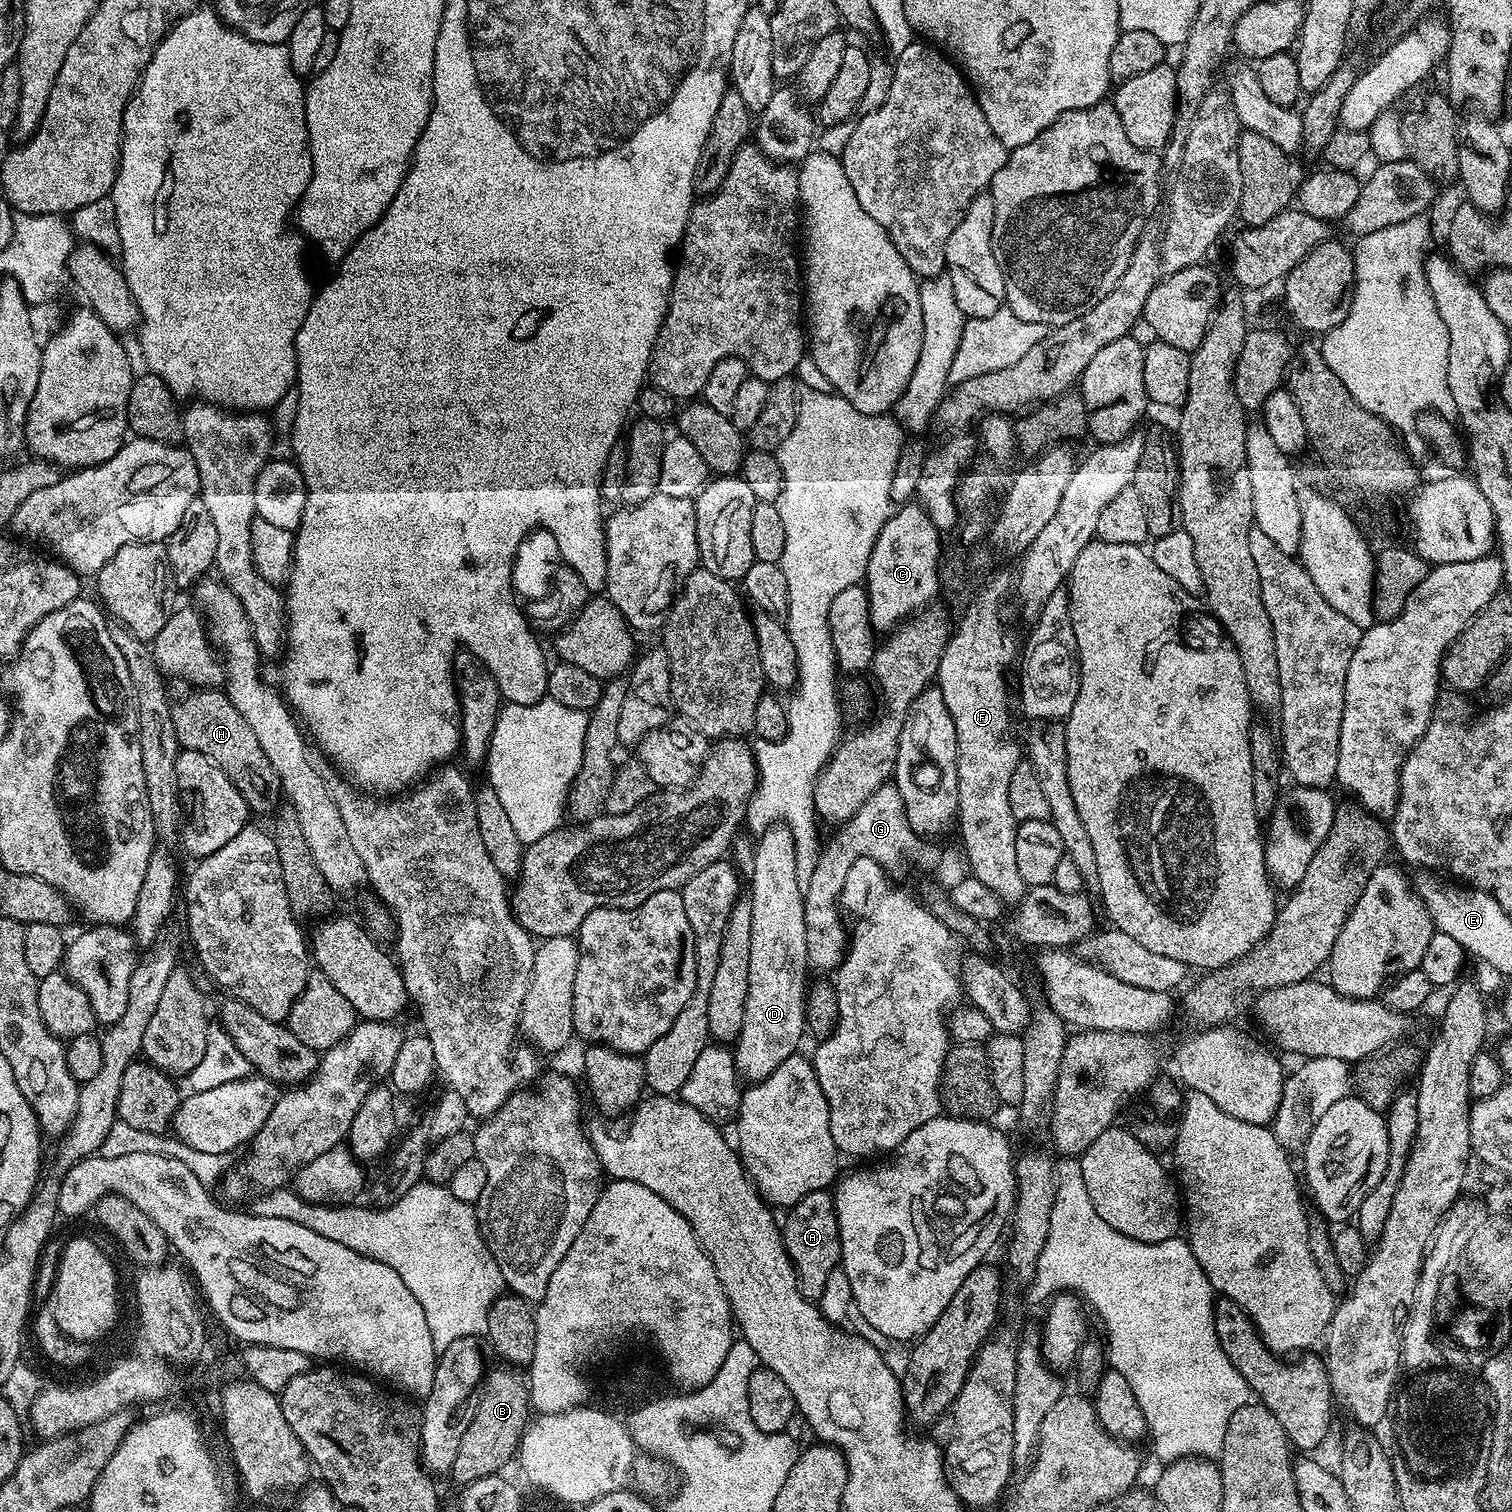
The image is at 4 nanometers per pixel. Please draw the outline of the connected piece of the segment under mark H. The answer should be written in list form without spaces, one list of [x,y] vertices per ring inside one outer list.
[[[219,687],[188,690],[180,701],[172,704],[172,717],[174,734],[181,749],[200,751],[206,758],[210,758],[210,762],[216,763],[237,787],[238,793],[242,794],[253,813],[271,814],[281,807],[278,770],[274,770],[270,758],[266,758],[246,718],[234,710],[234,702],[230,702],[227,691]]]

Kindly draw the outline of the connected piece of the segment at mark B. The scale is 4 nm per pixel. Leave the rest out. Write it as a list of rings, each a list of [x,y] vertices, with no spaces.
[[[499,1367],[493,1372],[491,1369],[485,1375],[479,1389],[480,1397],[477,1400],[475,1397],[474,1407],[471,1409],[472,1417],[468,1424],[463,1425],[464,1433],[450,1471],[450,1476],[457,1480],[457,1485],[463,1486],[478,1478],[497,1475],[503,1469],[500,1467],[511,1456],[513,1459],[517,1455],[524,1429],[530,1423],[530,1397],[525,1377],[515,1367]]]

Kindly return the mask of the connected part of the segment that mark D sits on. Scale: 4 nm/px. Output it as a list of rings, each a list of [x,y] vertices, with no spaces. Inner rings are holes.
[[[778,823],[759,833],[757,840],[750,869],[750,986],[746,990],[742,1030],[734,1042],[737,1073],[748,1082],[764,1080],[786,1058],[797,1055],[796,1047],[806,1036],[804,1006],[810,975],[804,894],[796,869],[794,838],[785,824]]]

